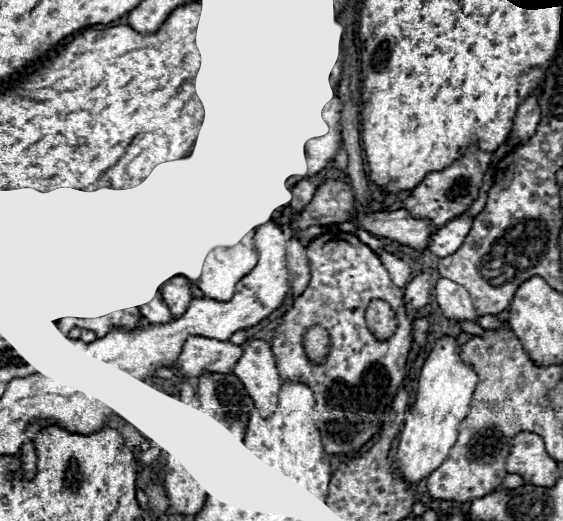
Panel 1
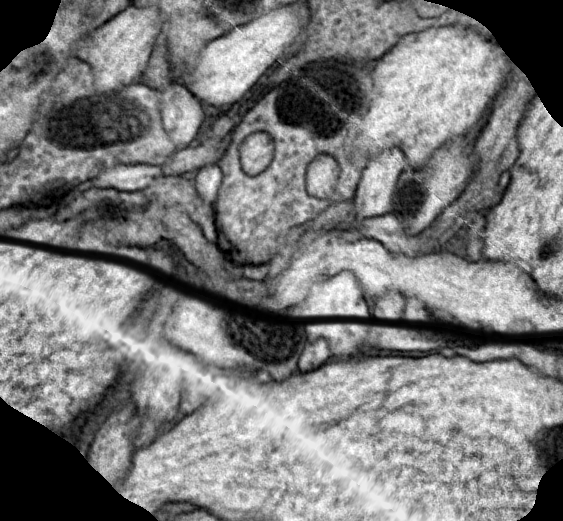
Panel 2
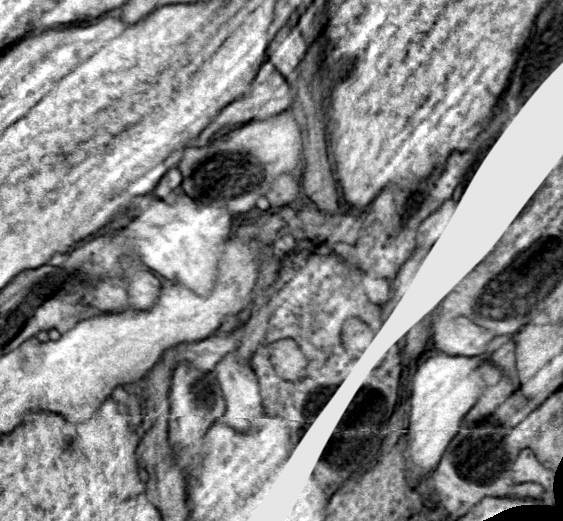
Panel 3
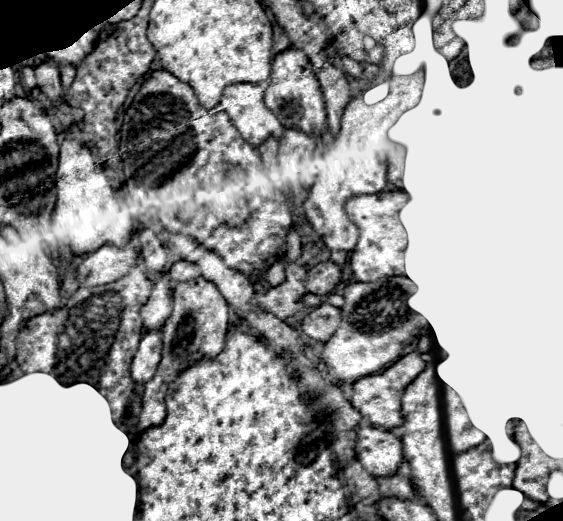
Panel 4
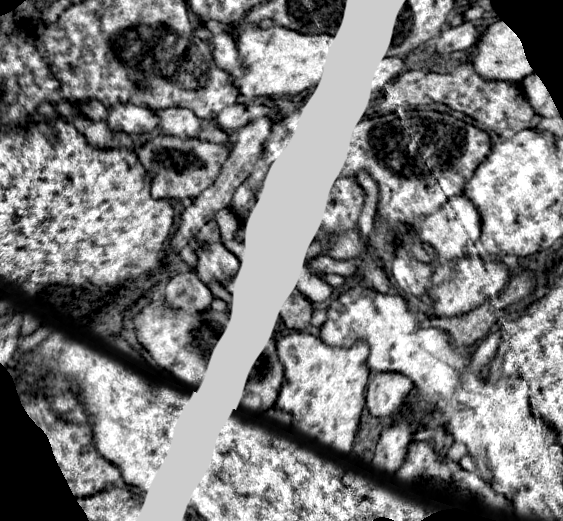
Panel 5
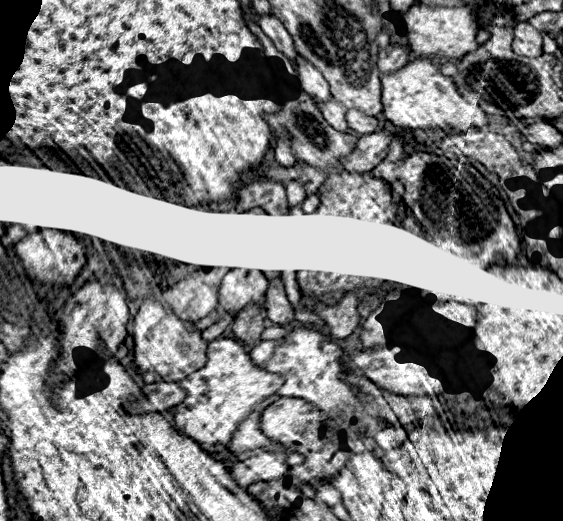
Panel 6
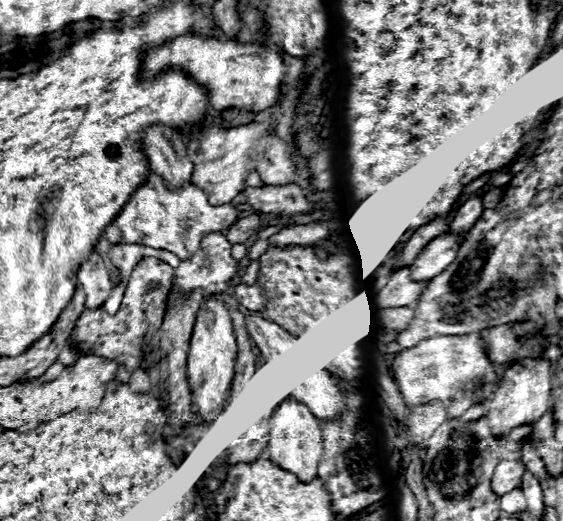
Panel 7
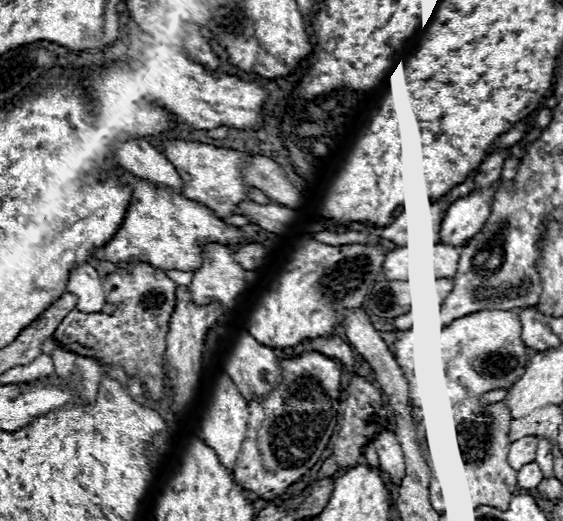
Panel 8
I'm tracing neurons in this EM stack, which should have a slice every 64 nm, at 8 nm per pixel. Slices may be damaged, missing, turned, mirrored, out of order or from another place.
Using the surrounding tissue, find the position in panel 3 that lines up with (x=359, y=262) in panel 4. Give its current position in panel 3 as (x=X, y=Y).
(x=221, y=226)

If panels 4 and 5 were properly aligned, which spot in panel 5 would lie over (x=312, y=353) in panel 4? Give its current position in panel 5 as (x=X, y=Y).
(x=155, y=281)

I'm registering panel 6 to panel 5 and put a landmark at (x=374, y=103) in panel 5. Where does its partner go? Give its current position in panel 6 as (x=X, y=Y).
(x=448, y=141)

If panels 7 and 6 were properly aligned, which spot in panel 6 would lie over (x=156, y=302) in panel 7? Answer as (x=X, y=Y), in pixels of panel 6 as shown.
(x=315, y=415)

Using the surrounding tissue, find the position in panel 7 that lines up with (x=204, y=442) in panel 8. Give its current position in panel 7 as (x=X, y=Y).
(x=281, y=468)

